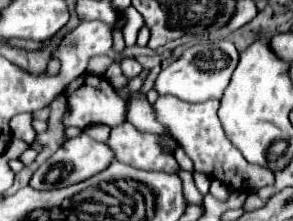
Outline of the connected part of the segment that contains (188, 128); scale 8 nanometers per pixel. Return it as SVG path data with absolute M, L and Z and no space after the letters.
M160 96L154 104L156 120L168 130L168 134L184 148L186 156L194 162L194 172L206 174L210 180L218 180L232 192L248 192L258 190L262 186L274 186L274 174L266 168L248 164L242 154L228 142L220 120L216 116L220 102L206 100L200 104L182 102L176 96Z

